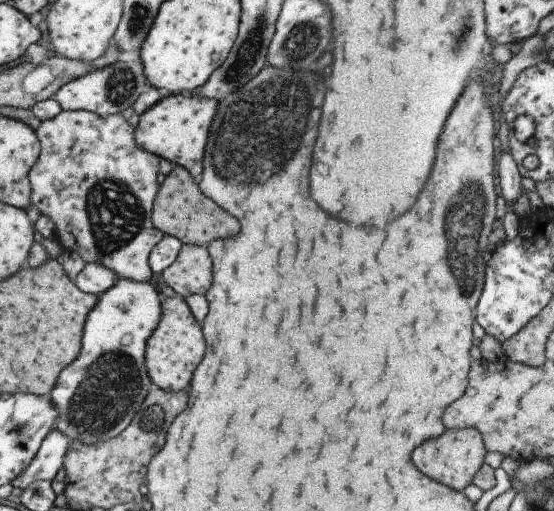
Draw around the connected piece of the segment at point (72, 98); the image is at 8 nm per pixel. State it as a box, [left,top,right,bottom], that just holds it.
[51,61,149,116]

